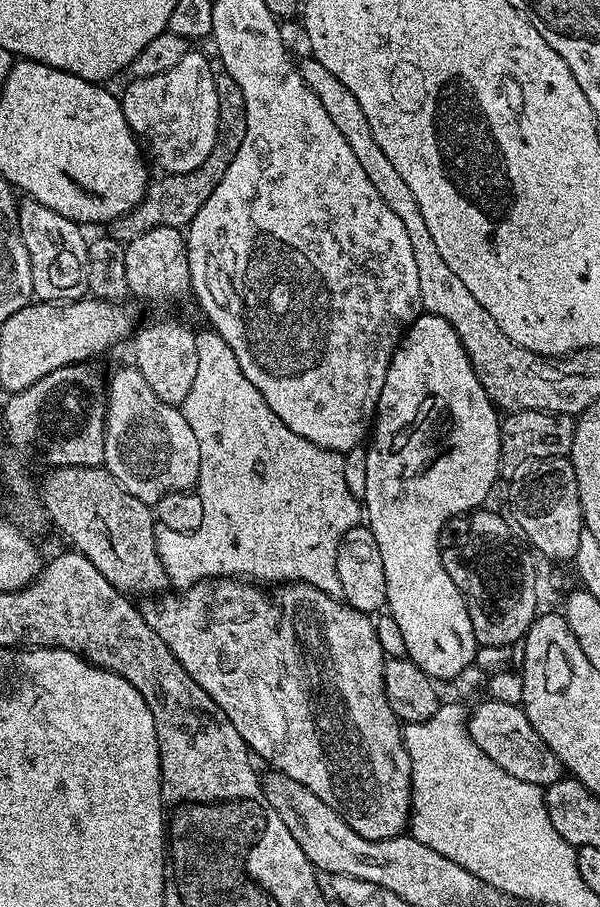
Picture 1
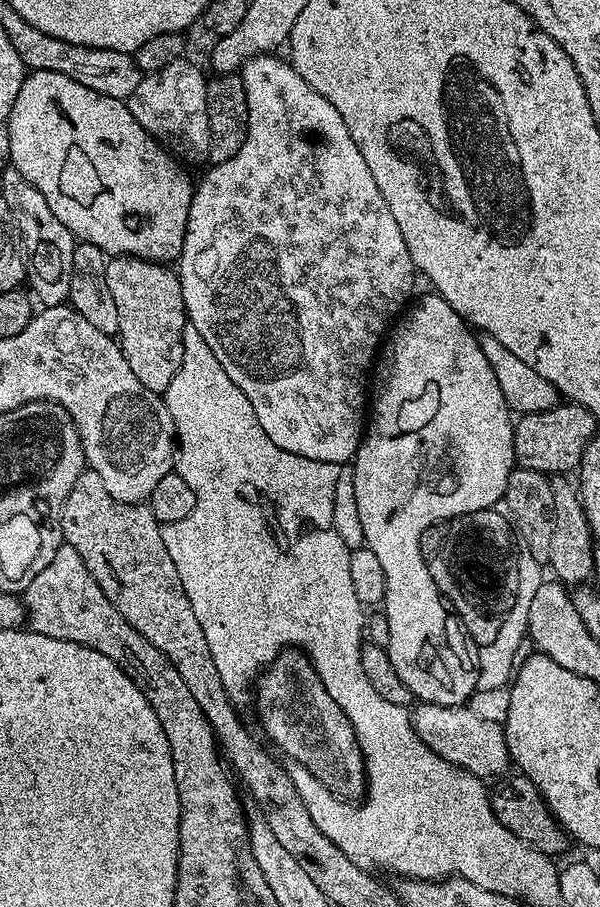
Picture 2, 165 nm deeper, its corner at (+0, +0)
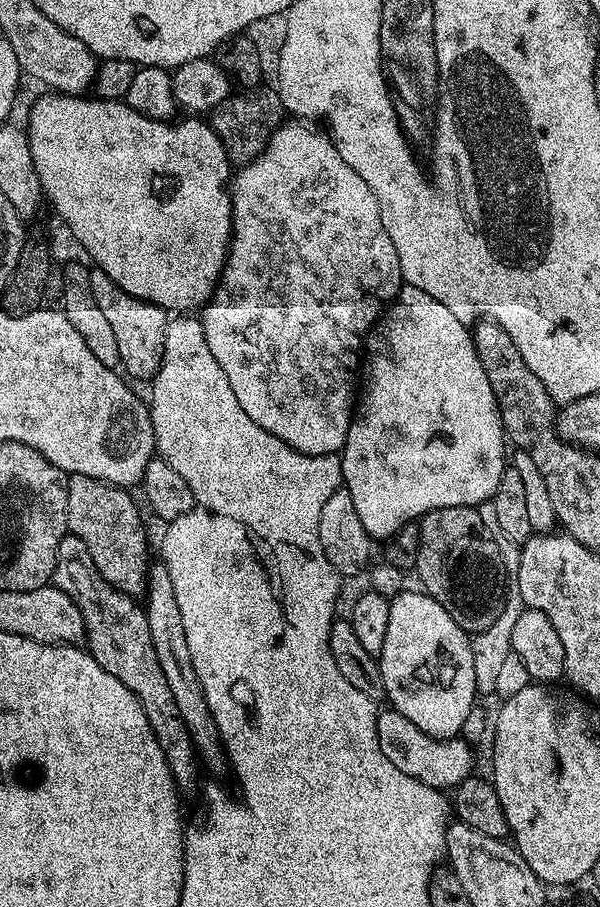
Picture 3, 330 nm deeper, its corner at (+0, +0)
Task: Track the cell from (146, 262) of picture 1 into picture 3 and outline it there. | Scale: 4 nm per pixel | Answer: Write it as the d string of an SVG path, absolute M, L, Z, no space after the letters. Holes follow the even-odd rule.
M93 267L88 277L90 278L90 294L94 294L94 302L98 302L103 316L113 330L114 339L118 345L119 367L123 375L133 381L151 381L162 362L169 313L150 302L126 294L126 290L119 288L110 278L110 274L106 274L101 268Z

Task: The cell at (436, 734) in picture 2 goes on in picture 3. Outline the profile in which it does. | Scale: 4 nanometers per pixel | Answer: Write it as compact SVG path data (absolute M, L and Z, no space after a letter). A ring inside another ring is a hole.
M394 710L377 711L376 733L378 734L378 746L402 774L410 774L410 778L418 778L431 788L441 790L455 789L457 784L462 783L467 776L473 775L472 748L464 741L464 738L449 738L439 740L436 736L428 736L410 718L398 714Z

